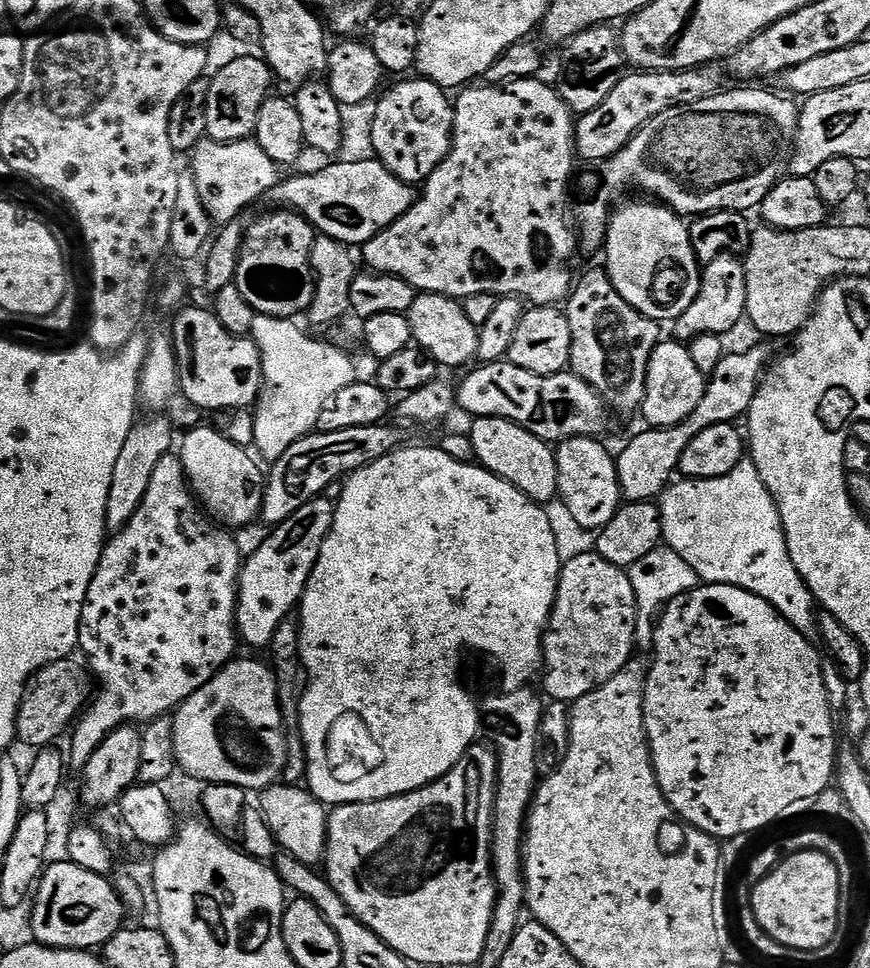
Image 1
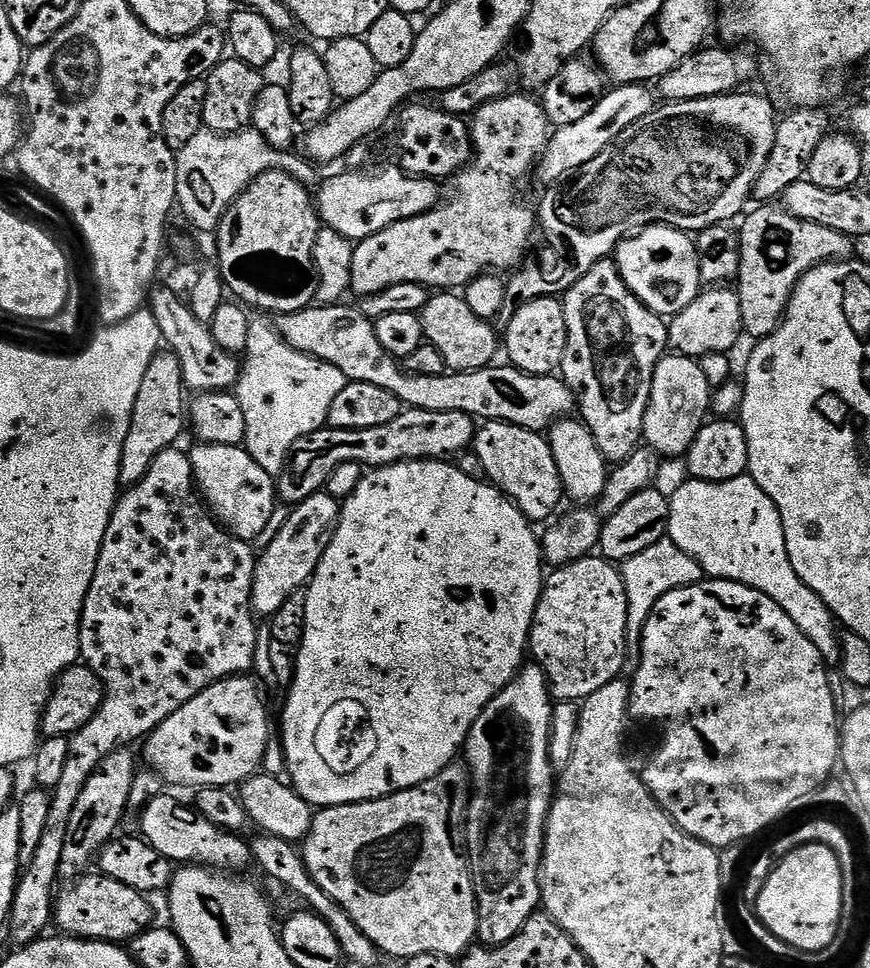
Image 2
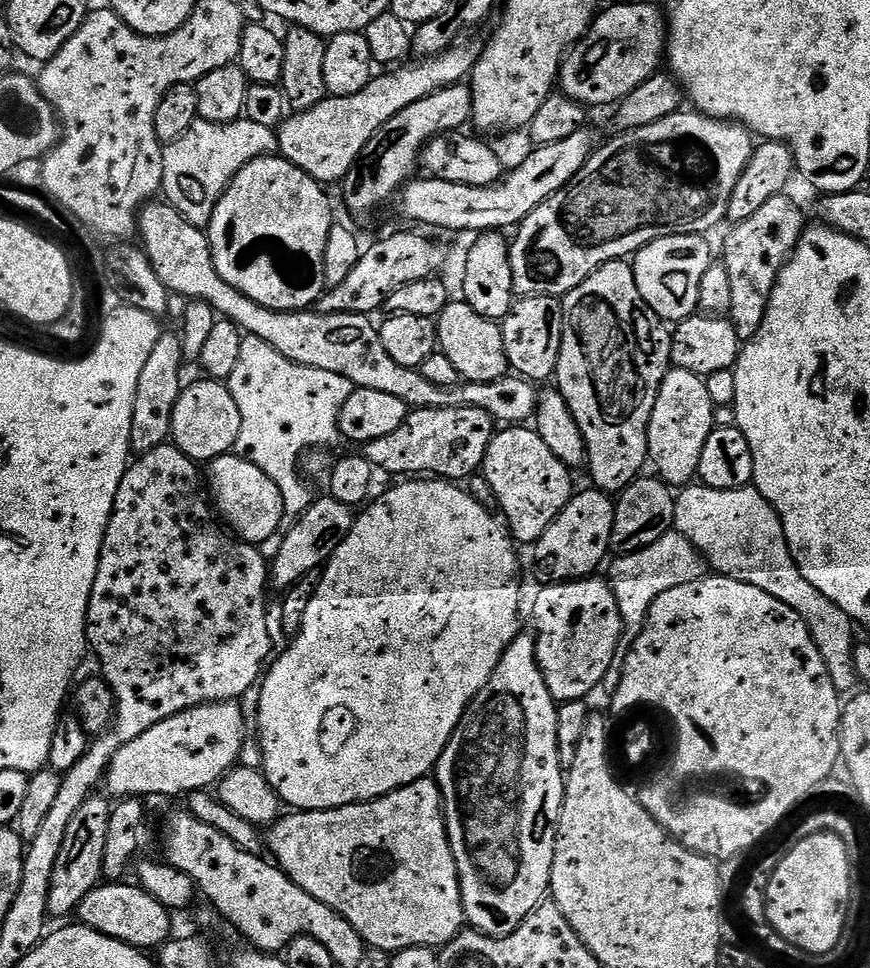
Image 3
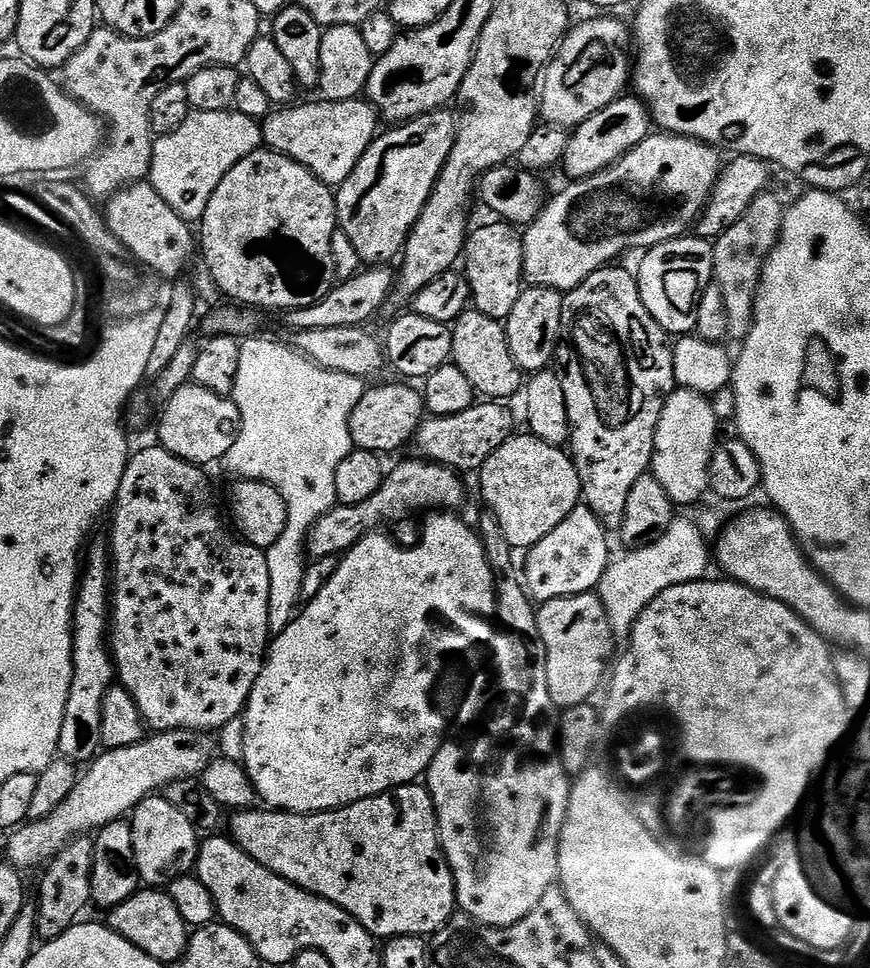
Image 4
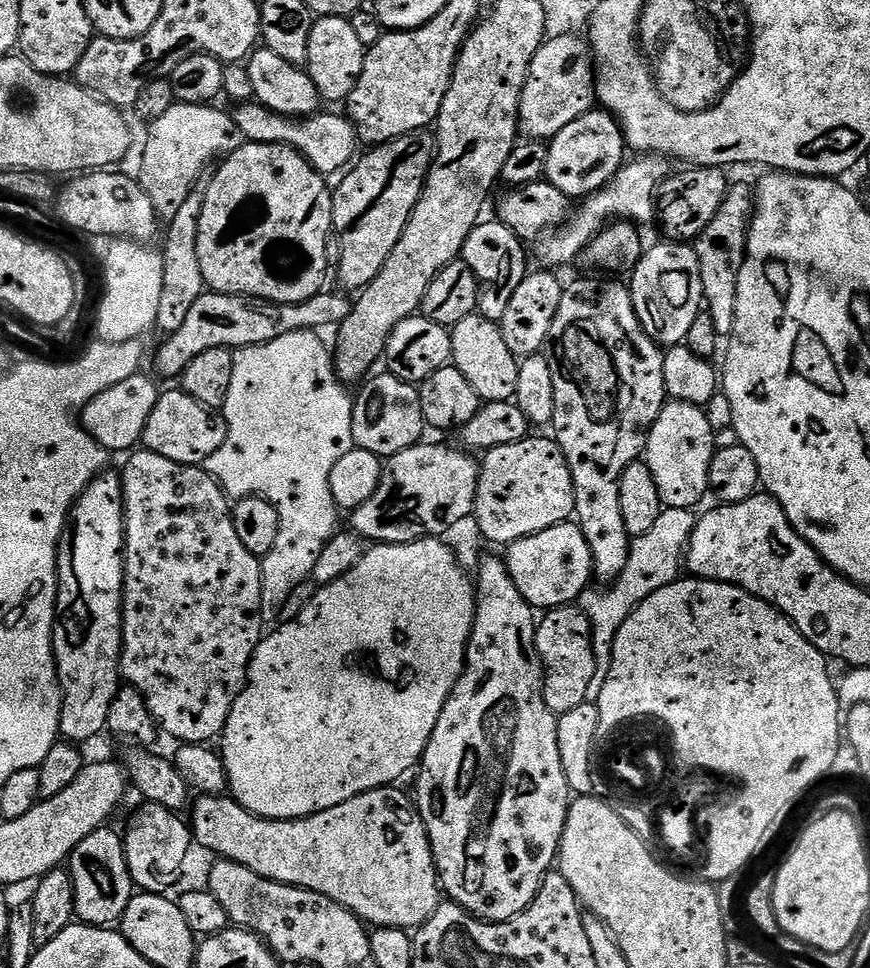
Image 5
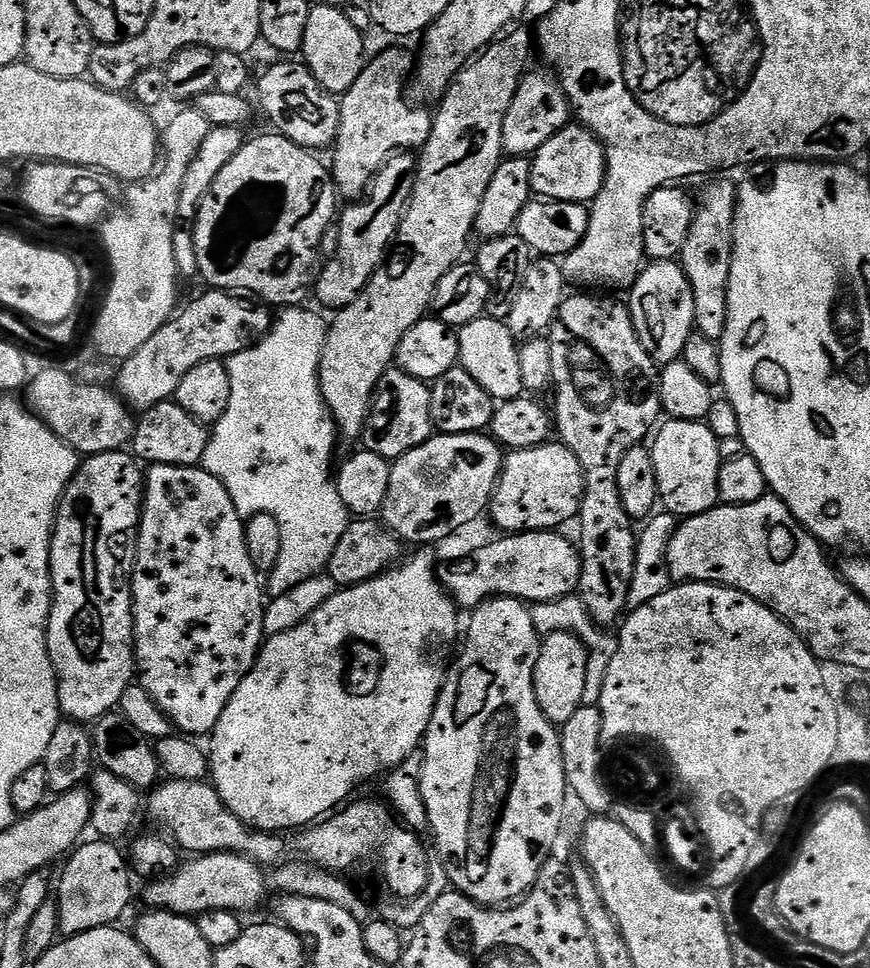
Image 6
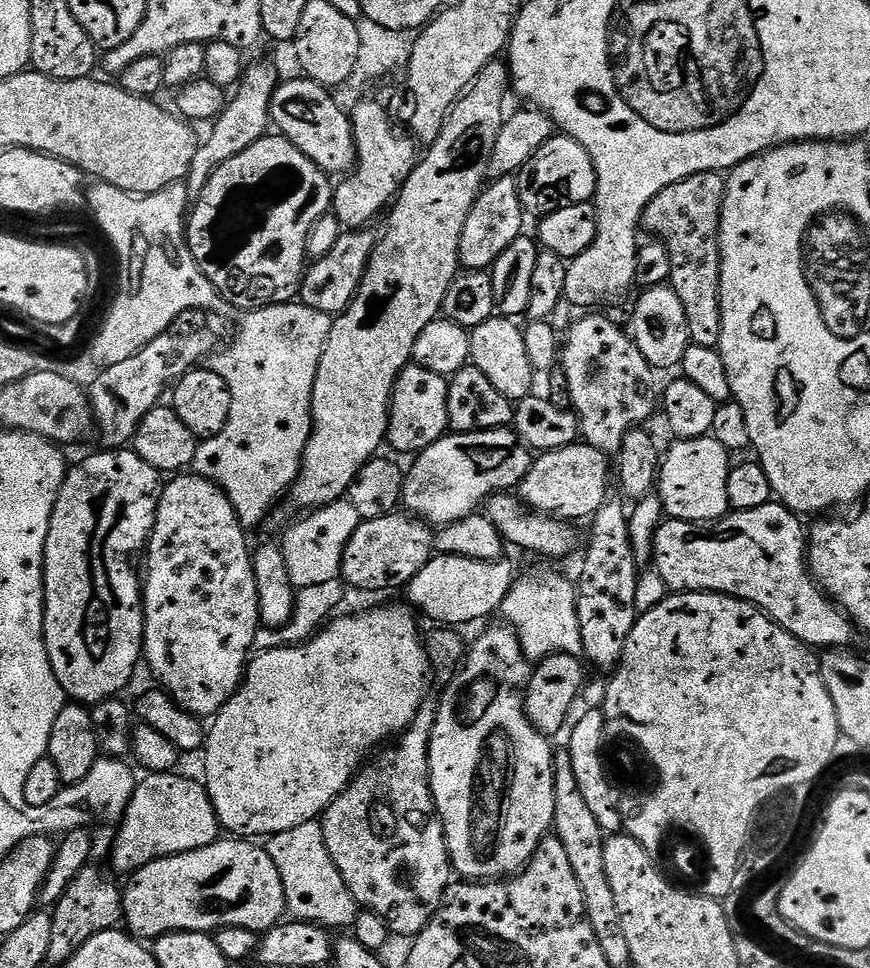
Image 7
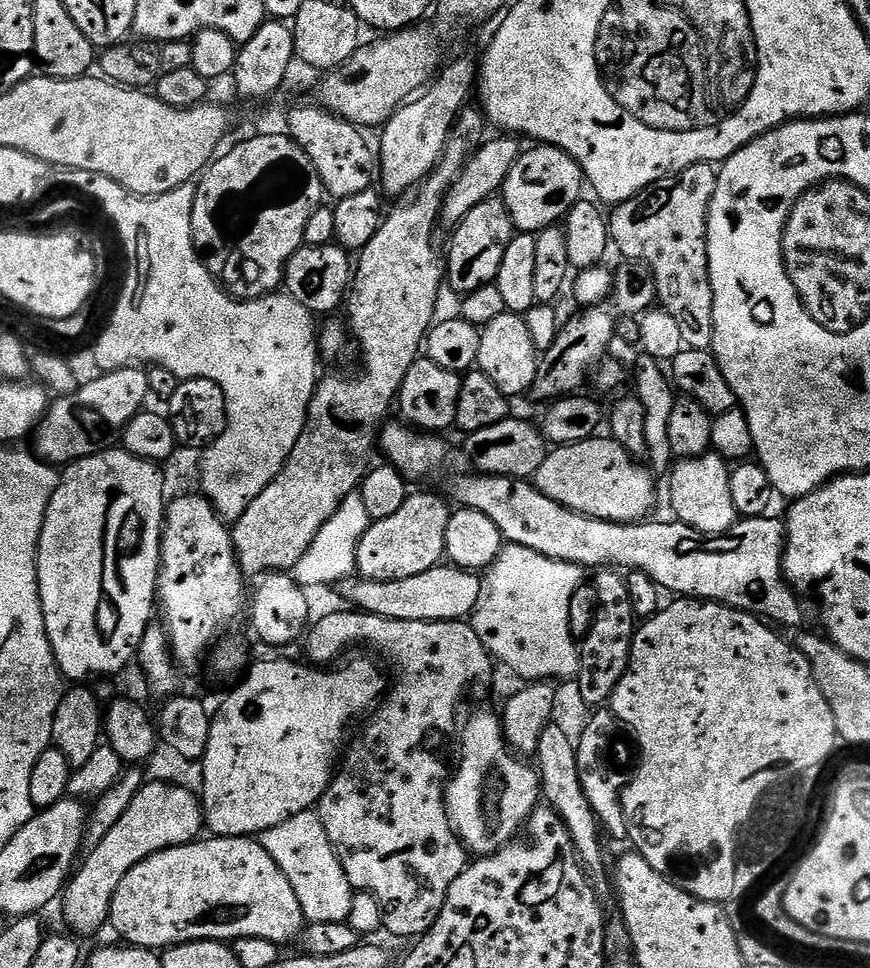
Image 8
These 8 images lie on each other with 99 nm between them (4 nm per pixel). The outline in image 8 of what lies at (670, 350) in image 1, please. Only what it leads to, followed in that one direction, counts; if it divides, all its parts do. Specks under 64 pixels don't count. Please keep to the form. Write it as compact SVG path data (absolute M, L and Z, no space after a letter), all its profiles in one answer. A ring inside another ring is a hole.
M711 450L702 456L679 461L671 469L670 486L674 511L679 523L690 526L707 536L720 536L735 526L738 513L734 498L730 498L730 464Z

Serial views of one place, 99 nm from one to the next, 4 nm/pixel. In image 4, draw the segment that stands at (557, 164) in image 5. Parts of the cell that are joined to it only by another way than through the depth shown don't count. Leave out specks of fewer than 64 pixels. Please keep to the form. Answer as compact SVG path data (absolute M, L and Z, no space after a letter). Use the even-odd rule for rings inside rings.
M621 95L619 100L598 110L598 114L586 118L571 129L562 161L562 169L564 168L568 178L585 180L587 176L598 174L603 168L609 168L619 156L638 146L638 142L642 142L653 131L654 121L647 104L639 95L628 95Z

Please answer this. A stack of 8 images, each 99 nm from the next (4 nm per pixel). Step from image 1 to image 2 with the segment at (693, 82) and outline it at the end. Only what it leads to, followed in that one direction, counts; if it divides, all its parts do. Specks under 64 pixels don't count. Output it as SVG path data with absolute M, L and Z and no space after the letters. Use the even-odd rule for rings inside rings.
M647 83L622 84L613 87L605 91L598 106L594 106L594 110L586 114L586 118L570 126L555 129L551 133L544 155L540 157L540 162L534 169L535 179L538 178L542 183L548 184L544 186L556 186L565 178L579 172L582 166L586 166L586 162L598 158L598 154L602 154L602 150L606 150L606 146L610 146L610 142L614 142L614 138L618 138L622 130L638 122L638 118L646 118L646 114L650 114L653 108L657 107L657 97L654 92L652 97L652 92L648 88L651 87Z

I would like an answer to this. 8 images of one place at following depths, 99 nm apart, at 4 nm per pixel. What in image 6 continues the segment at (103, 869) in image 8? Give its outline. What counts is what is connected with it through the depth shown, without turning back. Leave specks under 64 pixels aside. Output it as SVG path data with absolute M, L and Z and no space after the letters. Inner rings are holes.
M168 778L151 789L149 796L152 797L149 800L147 797L146 812L148 808L154 823L172 831L170 840L177 849L192 852L188 854L236 852L261 866L281 863L279 860L284 856L285 837L275 832L257 832L255 828L248 828L241 820L234 818L211 783Z

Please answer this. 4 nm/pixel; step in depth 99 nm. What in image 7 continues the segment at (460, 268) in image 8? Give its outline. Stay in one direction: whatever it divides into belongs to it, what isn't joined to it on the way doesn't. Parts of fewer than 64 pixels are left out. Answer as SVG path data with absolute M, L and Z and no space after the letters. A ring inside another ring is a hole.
M515 175L498 176L491 182L485 183L480 190L480 197L470 210L470 218L466 218L466 226L462 226L461 269L491 269L502 252L525 231L524 220L526 221L526 213L518 198Z

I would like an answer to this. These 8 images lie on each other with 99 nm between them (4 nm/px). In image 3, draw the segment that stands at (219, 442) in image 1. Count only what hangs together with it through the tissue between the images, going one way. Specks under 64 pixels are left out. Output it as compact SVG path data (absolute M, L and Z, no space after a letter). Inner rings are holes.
M235 454L209 460L206 468L206 488L212 491L210 500L219 519L245 544L263 546L269 543L275 537L272 535L281 531L280 524L285 523L284 503L278 486L274 486L270 477L262 474L254 462Z

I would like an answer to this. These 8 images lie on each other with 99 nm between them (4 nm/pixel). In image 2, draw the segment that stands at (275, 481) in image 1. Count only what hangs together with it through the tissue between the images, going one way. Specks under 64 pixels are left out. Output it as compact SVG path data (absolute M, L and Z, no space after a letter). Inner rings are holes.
M408 408L401 411L394 422L374 426L370 430L338 430L327 426L302 438L288 453L284 469L276 480L279 499L288 506L301 504L327 485L330 474L346 462L354 462L365 469L388 468L403 460L443 460L455 458L469 451L476 439L478 424L473 417L461 412L435 412Z

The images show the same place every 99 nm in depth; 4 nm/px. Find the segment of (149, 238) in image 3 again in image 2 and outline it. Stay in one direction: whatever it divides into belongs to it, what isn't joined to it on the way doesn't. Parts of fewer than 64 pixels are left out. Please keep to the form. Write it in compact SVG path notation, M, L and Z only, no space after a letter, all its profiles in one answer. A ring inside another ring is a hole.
M341 302L285 312L275 317L274 327L294 350L338 366L349 382L370 382L370 386L382 386L382 390L390 390L400 399L401 405L408 408L461 412L480 422L501 420L538 433L543 433L557 420L571 417L577 411L576 395L556 374L532 376L511 366L489 366L473 372L449 371L442 376L411 376L404 371L397 357L382 350L375 323L366 319L359 307L347 308L346 305Z

